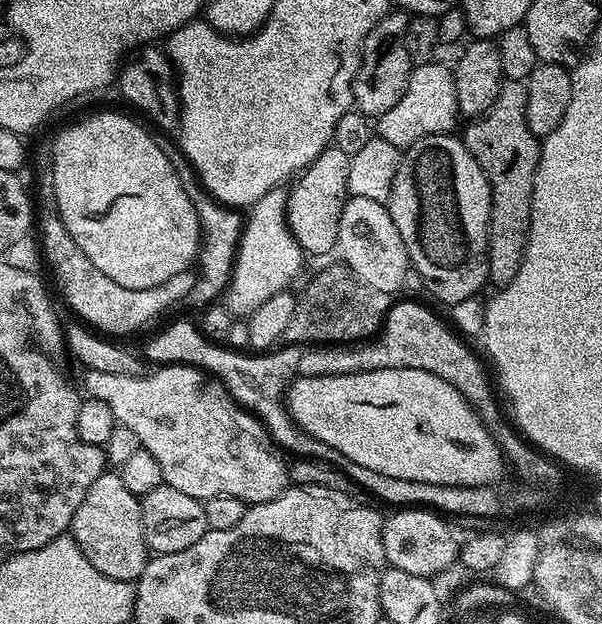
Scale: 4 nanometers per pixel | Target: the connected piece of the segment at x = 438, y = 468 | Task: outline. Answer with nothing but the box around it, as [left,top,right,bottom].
[285,368,505,488]

